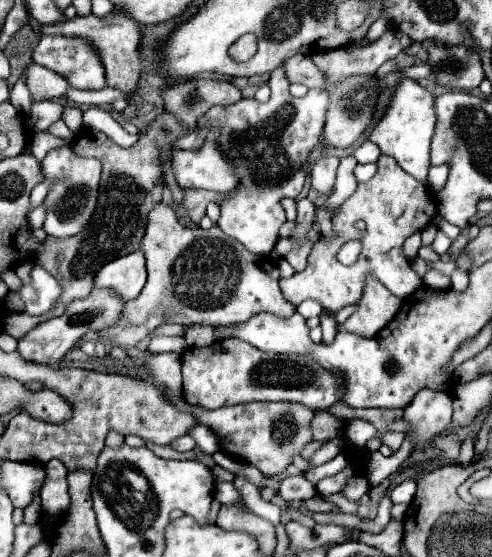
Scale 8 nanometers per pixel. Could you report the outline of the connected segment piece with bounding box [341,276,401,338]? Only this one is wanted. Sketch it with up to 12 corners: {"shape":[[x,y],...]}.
{"shape":[[375,276],[365,278],[357,310],[341,326],[375,338],[399,312]]}

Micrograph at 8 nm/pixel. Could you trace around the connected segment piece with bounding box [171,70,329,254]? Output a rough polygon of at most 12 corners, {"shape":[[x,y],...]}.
{"shape":[[329,92],[215,106],[171,144],[209,128],[239,168],[217,226],[253,254],[275,248],[281,200],[299,196]]}

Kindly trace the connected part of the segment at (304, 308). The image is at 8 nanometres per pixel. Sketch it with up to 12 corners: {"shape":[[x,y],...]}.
{"shape":[[315,300],[297,306],[303,318],[321,316],[323,308]]}

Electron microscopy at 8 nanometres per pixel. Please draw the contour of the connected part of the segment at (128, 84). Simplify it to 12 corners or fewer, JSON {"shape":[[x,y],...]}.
{"shape":[[113,10],[41,26],[93,44],[107,86],[141,92],[139,24]]}

